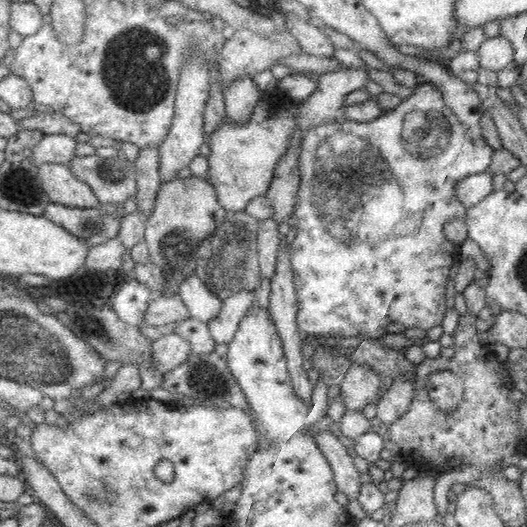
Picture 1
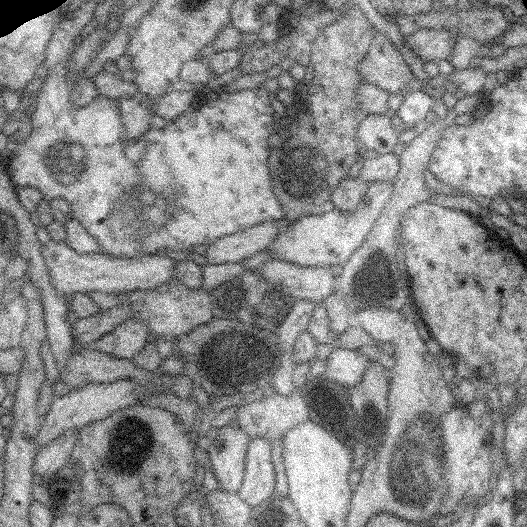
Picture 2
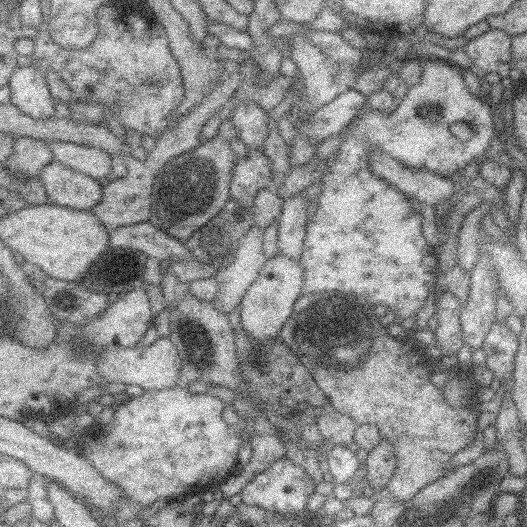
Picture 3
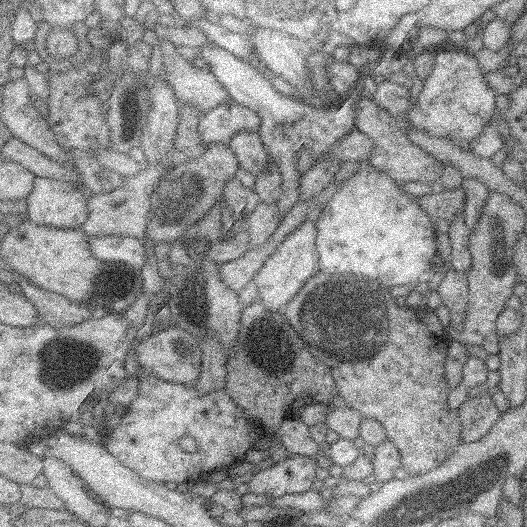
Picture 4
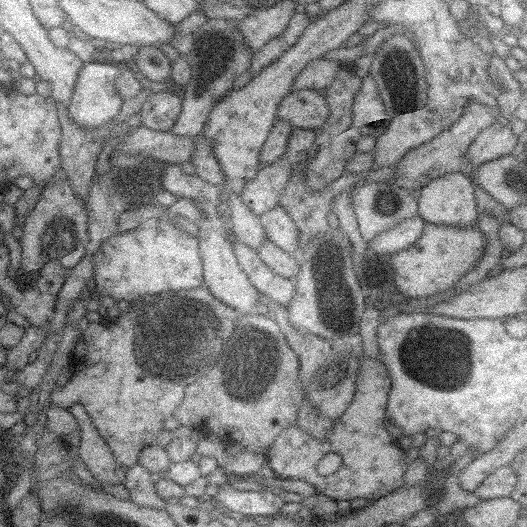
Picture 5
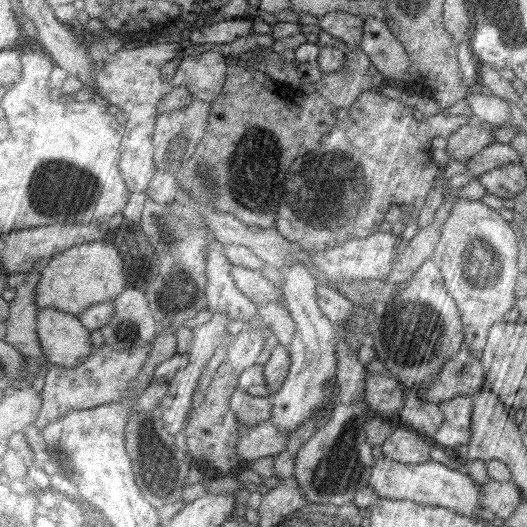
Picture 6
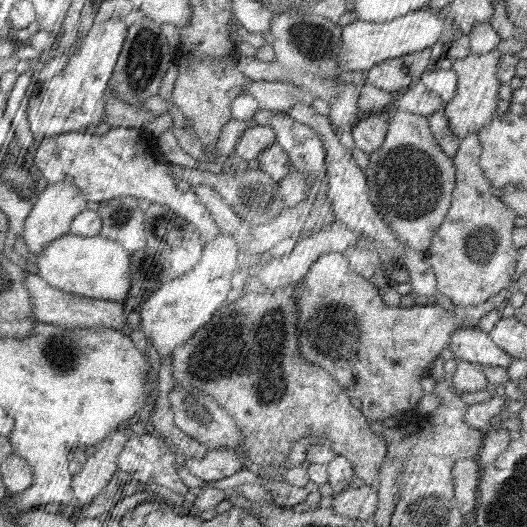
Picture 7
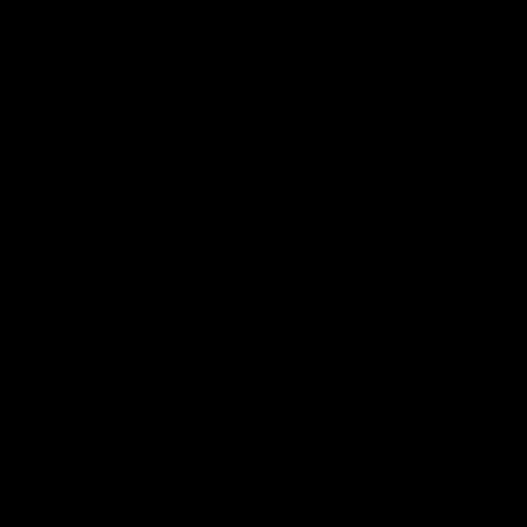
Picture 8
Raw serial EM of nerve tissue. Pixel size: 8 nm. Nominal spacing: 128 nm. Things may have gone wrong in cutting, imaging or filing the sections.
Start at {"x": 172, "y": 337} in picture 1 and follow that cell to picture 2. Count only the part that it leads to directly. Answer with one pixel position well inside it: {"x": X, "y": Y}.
{"x": 405, "y": 477}

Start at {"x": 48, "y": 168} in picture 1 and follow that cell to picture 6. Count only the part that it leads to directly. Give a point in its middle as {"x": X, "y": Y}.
{"x": 67, "y": 339}

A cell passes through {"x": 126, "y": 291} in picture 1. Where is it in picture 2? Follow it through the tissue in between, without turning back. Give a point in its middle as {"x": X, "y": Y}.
{"x": 345, "y": 365}

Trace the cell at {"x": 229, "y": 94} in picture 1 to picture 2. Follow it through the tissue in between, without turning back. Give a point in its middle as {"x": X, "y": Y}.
{"x": 125, "y": 339}

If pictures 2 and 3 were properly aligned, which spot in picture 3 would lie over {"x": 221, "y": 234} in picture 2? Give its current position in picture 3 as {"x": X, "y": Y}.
{"x": 307, "y": 235}

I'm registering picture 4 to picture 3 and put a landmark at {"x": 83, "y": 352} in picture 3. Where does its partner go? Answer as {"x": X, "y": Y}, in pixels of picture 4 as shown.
{"x": 72, "y": 366}

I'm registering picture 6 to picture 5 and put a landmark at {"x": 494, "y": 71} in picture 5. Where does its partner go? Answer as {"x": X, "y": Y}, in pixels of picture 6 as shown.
{"x": 61, "y": 466}

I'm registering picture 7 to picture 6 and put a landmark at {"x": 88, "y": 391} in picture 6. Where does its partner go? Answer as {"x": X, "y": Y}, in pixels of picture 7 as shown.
{"x": 80, "y": 149}

